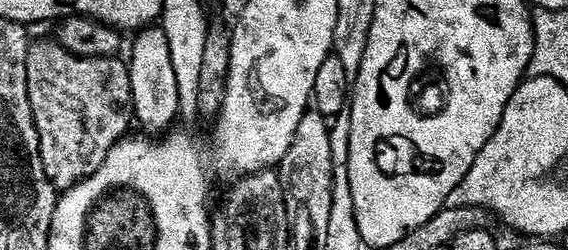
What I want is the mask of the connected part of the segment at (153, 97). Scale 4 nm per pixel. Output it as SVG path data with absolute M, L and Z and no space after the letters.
M161 26L143 27L133 36L134 44L130 47L130 80L132 81L132 103L137 126L142 126L147 136L158 137L169 132L175 126L174 118L180 115L180 89L176 89L176 69L172 69L172 51L168 49L168 37L162 32Z

